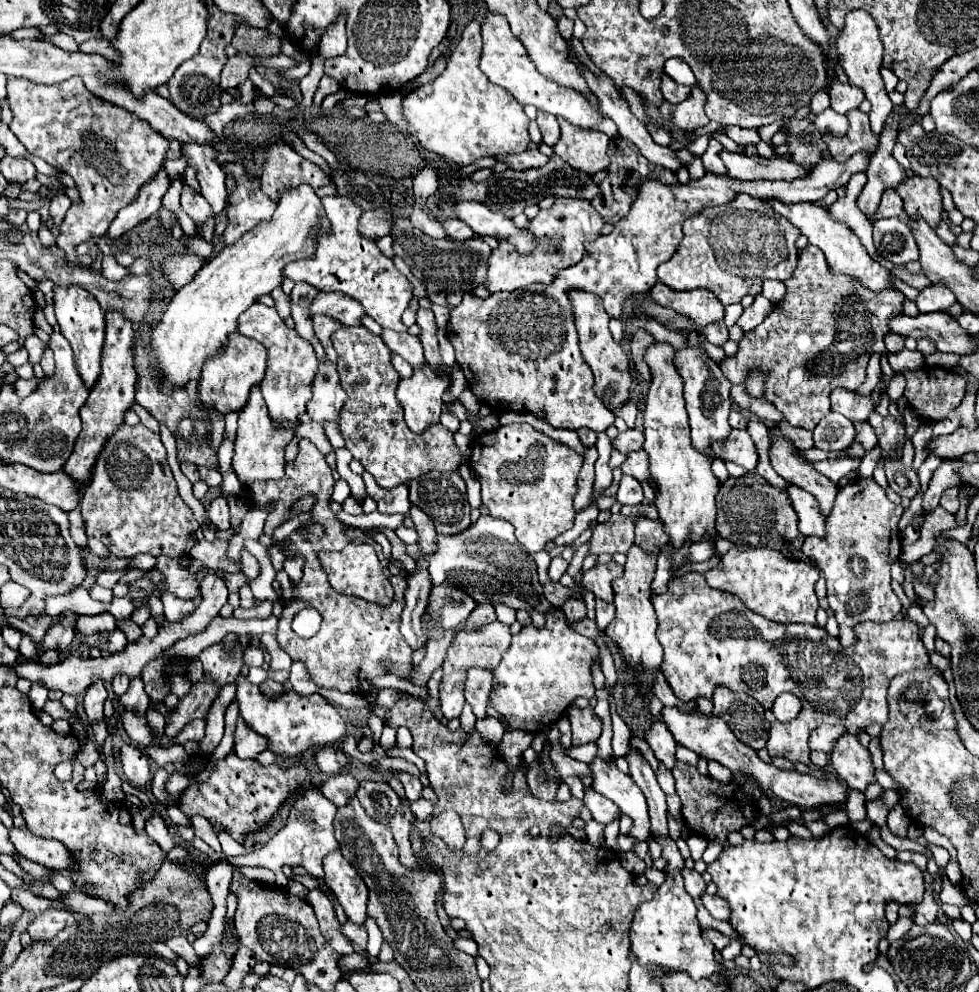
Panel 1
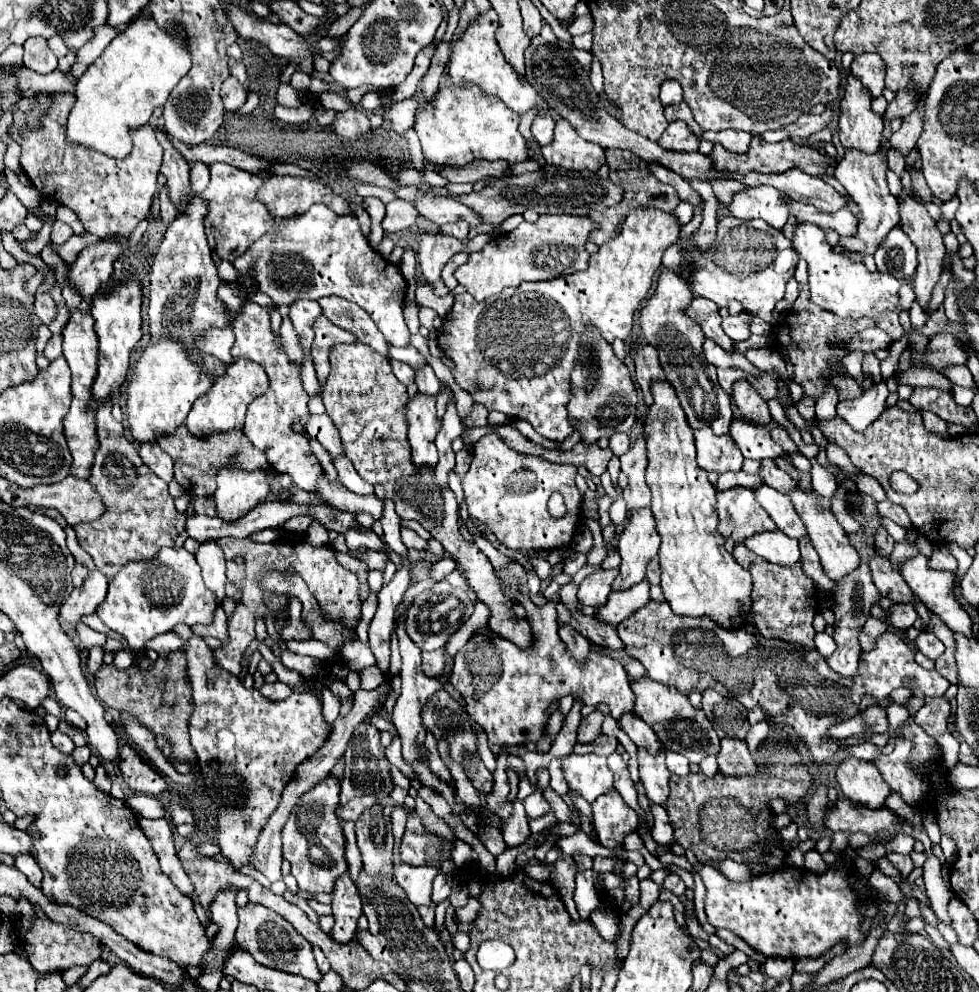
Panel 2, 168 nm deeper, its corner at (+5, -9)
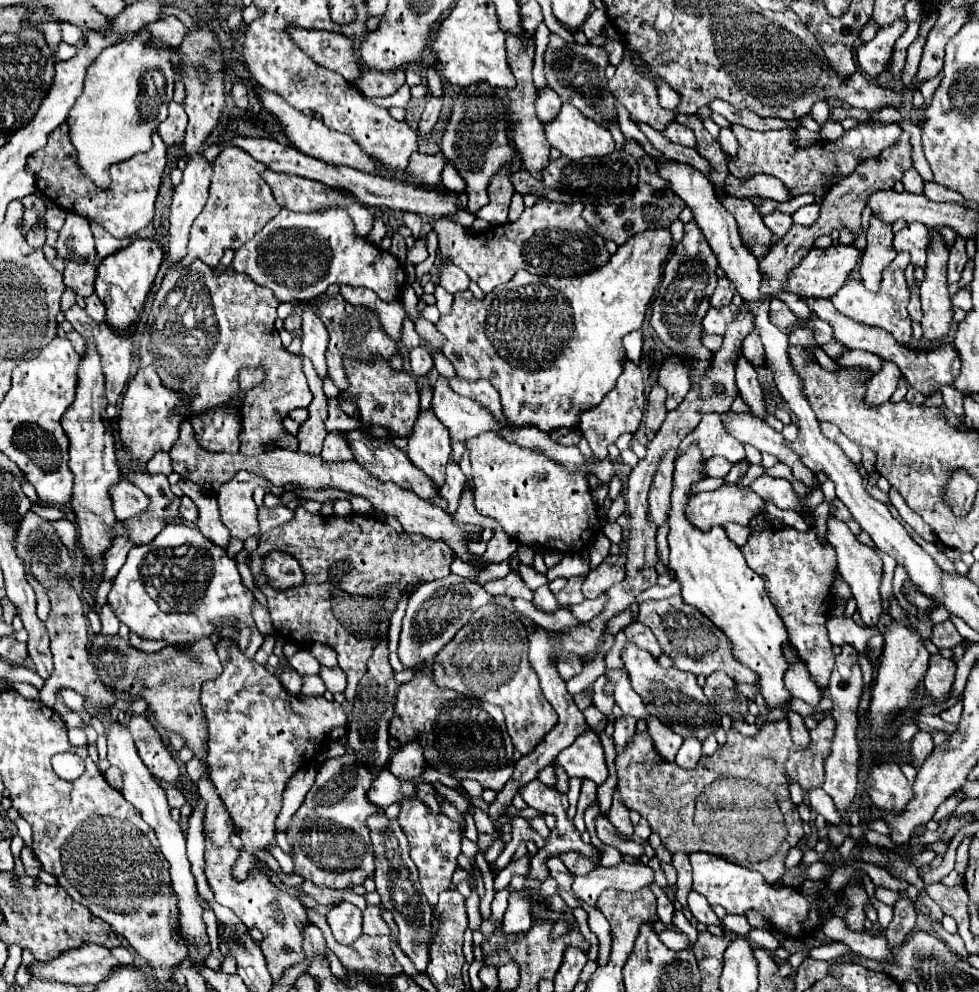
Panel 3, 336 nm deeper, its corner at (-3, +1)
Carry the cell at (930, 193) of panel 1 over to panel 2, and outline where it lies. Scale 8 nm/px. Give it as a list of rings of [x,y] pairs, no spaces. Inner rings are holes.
[[[921,213],[917,219],[905,219],[901,229],[909,235],[909,239],[919,251],[919,267],[915,273],[913,289],[923,313],[929,315],[931,291],[943,271],[941,267],[943,267],[943,257],[945,257],[945,245],[929,213]]]

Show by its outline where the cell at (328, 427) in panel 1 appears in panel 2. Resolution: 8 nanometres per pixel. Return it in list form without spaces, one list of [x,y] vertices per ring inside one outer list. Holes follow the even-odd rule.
[[[337,457],[337,461],[333,461],[333,465],[335,465],[337,475],[339,475],[337,479],[339,479],[349,491],[353,491],[353,493],[357,493],[357,495],[371,495],[371,493],[373,493],[373,485],[371,485],[371,483],[365,483],[365,481],[357,475],[353,463],[349,463],[347,457]]]

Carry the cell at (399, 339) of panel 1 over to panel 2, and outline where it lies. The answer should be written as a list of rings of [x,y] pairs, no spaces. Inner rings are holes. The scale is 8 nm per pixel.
[[[425,365],[423,369],[419,369],[415,373],[417,373],[415,383],[419,387],[419,393],[421,395],[433,395],[433,397],[437,397],[439,395],[439,379],[435,377],[431,365]]]

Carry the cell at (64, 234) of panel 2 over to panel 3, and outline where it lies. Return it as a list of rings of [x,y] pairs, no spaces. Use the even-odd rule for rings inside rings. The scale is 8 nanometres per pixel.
[[[69,213],[63,229],[59,231],[59,241],[55,249],[57,255],[63,259],[85,259],[95,263],[95,243],[89,221],[77,213]]]

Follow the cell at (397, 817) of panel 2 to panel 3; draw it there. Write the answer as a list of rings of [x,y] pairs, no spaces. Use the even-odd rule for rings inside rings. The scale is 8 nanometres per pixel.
[[[407,797],[405,801],[401,801],[397,821],[401,823],[411,845],[411,859],[417,865],[421,877],[421,893],[427,897],[429,905],[437,905],[439,893],[449,887],[451,877],[457,869],[457,855],[461,853],[461,827],[447,815],[431,813],[417,797]]]

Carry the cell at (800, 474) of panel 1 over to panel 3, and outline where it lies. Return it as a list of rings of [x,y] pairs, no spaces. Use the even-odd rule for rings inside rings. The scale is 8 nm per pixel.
[[[827,517],[827,541],[833,545],[835,553],[837,553],[837,569],[841,573],[841,577],[847,581],[847,585],[851,587],[851,593],[857,601],[857,609],[861,613],[861,619],[865,625],[877,625],[877,619],[883,611],[881,607],[881,595],[879,595],[879,583],[881,583],[881,557],[861,545],[857,541],[857,537],[851,533],[851,529],[843,523],[837,521],[835,517]]]

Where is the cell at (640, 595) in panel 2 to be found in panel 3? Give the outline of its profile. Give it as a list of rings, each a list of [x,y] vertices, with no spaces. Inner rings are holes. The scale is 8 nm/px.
[[[601,593],[601,597],[597,597],[597,599],[585,599],[585,601],[579,603],[579,605],[571,605],[569,611],[571,611],[579,621],[587,623],[587,621],[591,621],[593,617],[597,617],[597,615],[603,611],[605,603],[607,603],[607,595]]]

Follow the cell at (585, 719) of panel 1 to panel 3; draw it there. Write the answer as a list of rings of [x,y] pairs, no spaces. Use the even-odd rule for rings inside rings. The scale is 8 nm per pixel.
[[[591,705],[583,715],[585,715],[585,721],[589,723],[589,727],[591,727],[595,733],[599,733],[599,731],[605,729],[607,719],[605,719],[605,715],[603,715],[595,705]]]

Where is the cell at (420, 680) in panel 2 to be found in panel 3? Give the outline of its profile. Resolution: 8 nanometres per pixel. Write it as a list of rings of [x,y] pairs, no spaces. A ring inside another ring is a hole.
[[[419,737],[405,743],[397,753],[393,753],[389,761],[389,771],[401,781],[417,779],[423,773],[423,767],[425,767],[425,755]]]

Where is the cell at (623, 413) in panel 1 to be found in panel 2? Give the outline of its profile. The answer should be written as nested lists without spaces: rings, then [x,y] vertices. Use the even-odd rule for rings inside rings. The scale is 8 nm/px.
[[[614,433],[609,438],[608,446],[614,455],[620,457],[630,449],[630,437],[628,433]]]

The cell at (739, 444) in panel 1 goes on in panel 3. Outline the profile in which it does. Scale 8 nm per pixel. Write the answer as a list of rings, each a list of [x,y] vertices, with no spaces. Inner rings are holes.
[[[721,413],[703,415],[699,425],[681,441],[677,449],[678,456],[685,453],[687,445],[691,443],[697,443],[701,447],[705,459],[711,459],[715,455],[725,457],[729,463],[737,463],[745,459],[743,445],[727,431]]]

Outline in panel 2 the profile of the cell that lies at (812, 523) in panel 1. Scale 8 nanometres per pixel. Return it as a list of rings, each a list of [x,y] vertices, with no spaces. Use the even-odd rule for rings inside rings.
[[[761,485],[755,489],[755,499],[775,521],[779,531],[783,531],[785,535],[789,535],[793,539],[801,539],[803,535],[807,535],[797,511],[793,509],[793,503],[787,499],[785,493],[779,493],[773,487]]]

